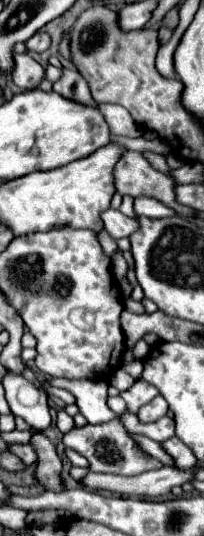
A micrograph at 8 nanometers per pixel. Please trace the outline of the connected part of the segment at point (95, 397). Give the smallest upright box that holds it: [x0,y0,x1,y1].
[48,378,118,424]

